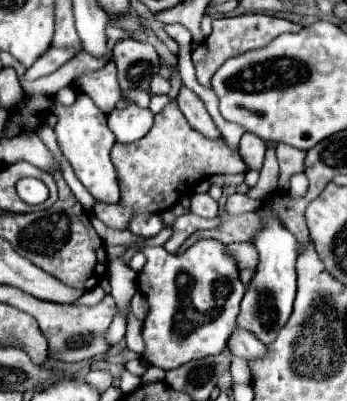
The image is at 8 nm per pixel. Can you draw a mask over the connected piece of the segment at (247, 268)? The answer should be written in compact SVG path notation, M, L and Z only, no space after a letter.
M233 243L229 245L229 253L237 259L239 265L239 277L243 281L243 285L247 285L251 281L251 275L255 275L255 267L259 263L259 253L255 249L253 243Z

